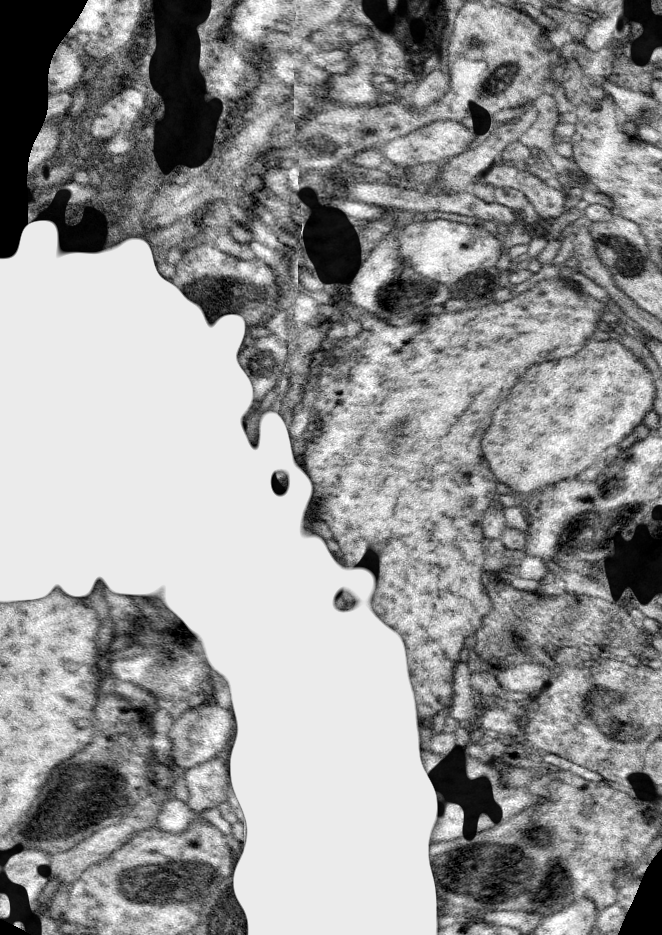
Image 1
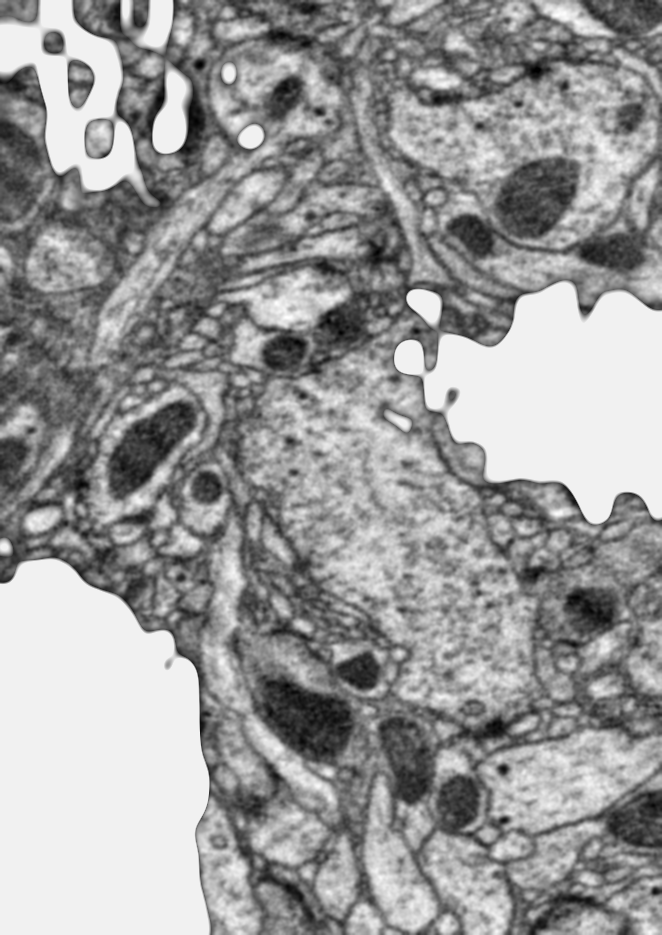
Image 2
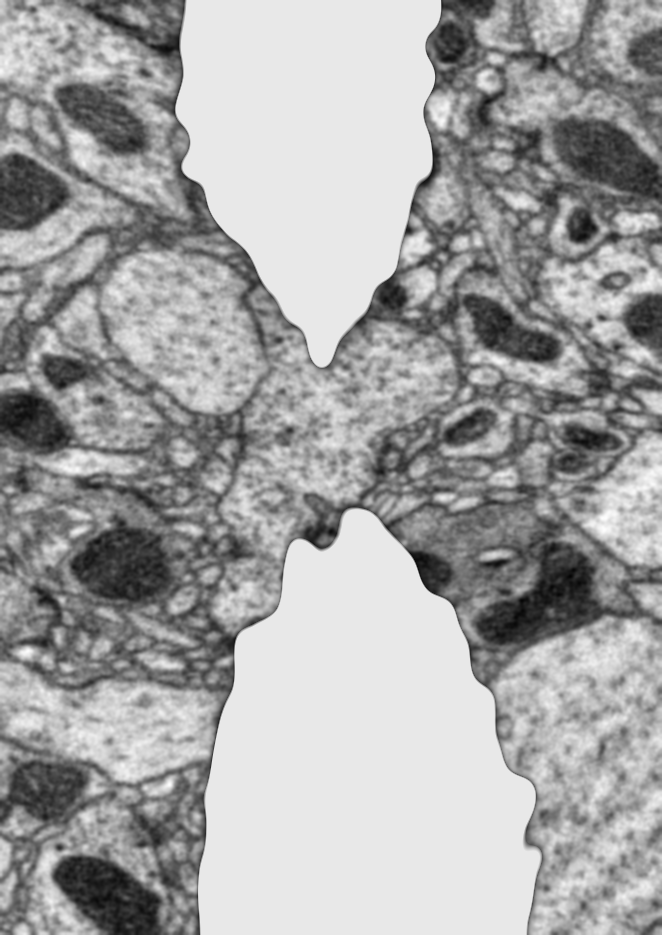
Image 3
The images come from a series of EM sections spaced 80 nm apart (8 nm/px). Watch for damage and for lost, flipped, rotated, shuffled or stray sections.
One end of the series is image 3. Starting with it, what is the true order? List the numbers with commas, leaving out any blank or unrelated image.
3, 2, 1

